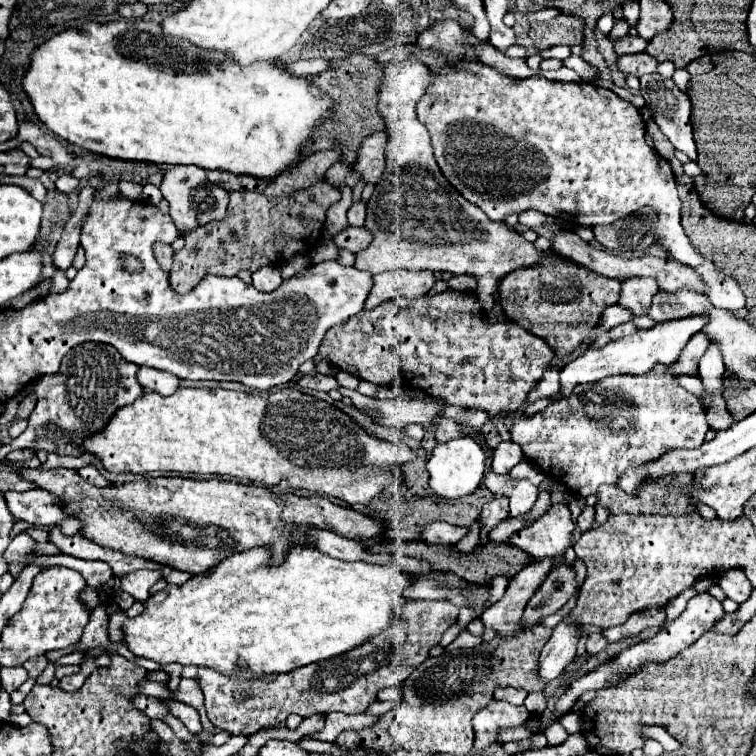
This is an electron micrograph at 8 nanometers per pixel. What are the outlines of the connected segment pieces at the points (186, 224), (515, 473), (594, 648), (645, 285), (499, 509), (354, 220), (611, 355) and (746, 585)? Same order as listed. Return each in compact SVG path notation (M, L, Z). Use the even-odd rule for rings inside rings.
M168 166L160 184L164 198L170 202L170 216L180 232L202 226L210 220L222 220L228 206L228 192L206 178L206 170L198 166Z
M528 460L516 464L516 466L510 470L508 476L510 476L510 478L516 478L516 480L530 480L534 486L538 486L538 484L544 480L544 472L542 472L536 464L532 464L532 462L528 462Z
M599 633L590 634L586 642L586 652L590 655L595 655L608 646L608 640Z
M630 278L622 282L622 296L618 304L630 308L634 316L644 316L656 292L658 282L654 278Z
M494 494L490 502L484 504L482 508L482 534L480 534L480 540L482 542L488 542L486 534L500 522L508 516L508 498L506 496L500 496L500 494Z
M356 200L348 210L348 224L364 226L364 218L366 218L366 202L364 200Z
M696 314L696 316L686 316L686 318L678 318L678 320L668 320L668 322L658 322L652 328L646 330L636 330L634 334L616 340L616 342L608 342L604 348L600 350L592 350L588 348L580 358L576 358L574 362L570 362L562 372L560 372L560 392L564 396L568 396L576 384L584 384L584 382L598 382L602 378L614 376L614 374L642 374L648 372L654 364L662 362L662 364L672 364L682 348L686 346L686 342L690 340L692 334L700 332L706 322L710 320L708 314Z
M734 568L734 570L730 570L730 572L724 572L720 578L722 578L722 582L718 580L720 588L722 588L722 590L726 592L726 596L732 598L732 600L734 600L734 594L736 594L736 596L742 596L742 598L746 600L748 594L752 592L752 584L746 580L746 574L744 574L740 568Z

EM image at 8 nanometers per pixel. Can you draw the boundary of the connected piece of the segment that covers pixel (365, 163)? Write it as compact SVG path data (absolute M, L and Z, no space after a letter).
M378 130L370 134L360 150L358 150L358 160L356 160L356 170L362 174L366 182L376 184L380 174L386 168L386 130Z

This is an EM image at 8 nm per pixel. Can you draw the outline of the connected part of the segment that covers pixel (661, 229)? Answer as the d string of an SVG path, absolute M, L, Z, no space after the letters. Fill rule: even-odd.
M462 60L460 66L444 66L442 70L430 70L434 82L430 84L428 92L422 96L420 100L420 110L418 110L418 120L428 128L430 132L430 138L432 138L432 146L434 146L434 156L436 156L436 162L442 170L442 174L448 178L448 182L472 204L476 204L478 208L482 208L482 212L486 212L486 216L490 220L496 220L496 222L502 222L510 212L522 212L522 210L528 210L528 208L534 208L534 210L540 210L542 214L546 216L554 216L554 218L564 218L564 220L574 220L574 224L578 222L578 226L602 226L602 224L612 224L636 210L640 210L644 204L646 206L652 206L656 212L658 212L658 224L656 224L656 240L668 250L672 252L674 260L686 264L686 266L692 266L698 270L698 274L704 278L704 282L708 282L708 298L712 300L712 304L716 308L722 308L722 310L740 310L746 306L746 298L742 294L742 290L738 290L738 284L728 278L728 276L722 276L722 272L718 272L714 268L714 264L710 264L708 260L702 260L702 256L698 256L698 252L692 248L690 240L686 238L686 234L682 232L682 226L680 226L680 198L678 198L678 192L676 192L676 178L674 178L674 172L670 168L668 162L664 162L664 158L654 152L648 144L646 144L646 138L644 138L644 120L642 120L642 114L638 108L634 108L630 102L618 98L612 90L606 90L606 88L600 88L600 86L594 86L594 84L586 84L586 82L550 82L550 80L544 80L544 82L538 82L538 78L526 78L526 80L516 80L516 78L508 78L506 74L490 68L490 66L484 66L482 62L466 62Z

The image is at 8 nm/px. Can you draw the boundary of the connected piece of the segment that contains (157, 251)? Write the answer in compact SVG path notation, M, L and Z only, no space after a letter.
M156 242L156 244L154 244L154 256L156 256L156 260L162 264L162 268L170 270L170 266L172 266L172 256L174 256L174 250L172 250L170 244Z

